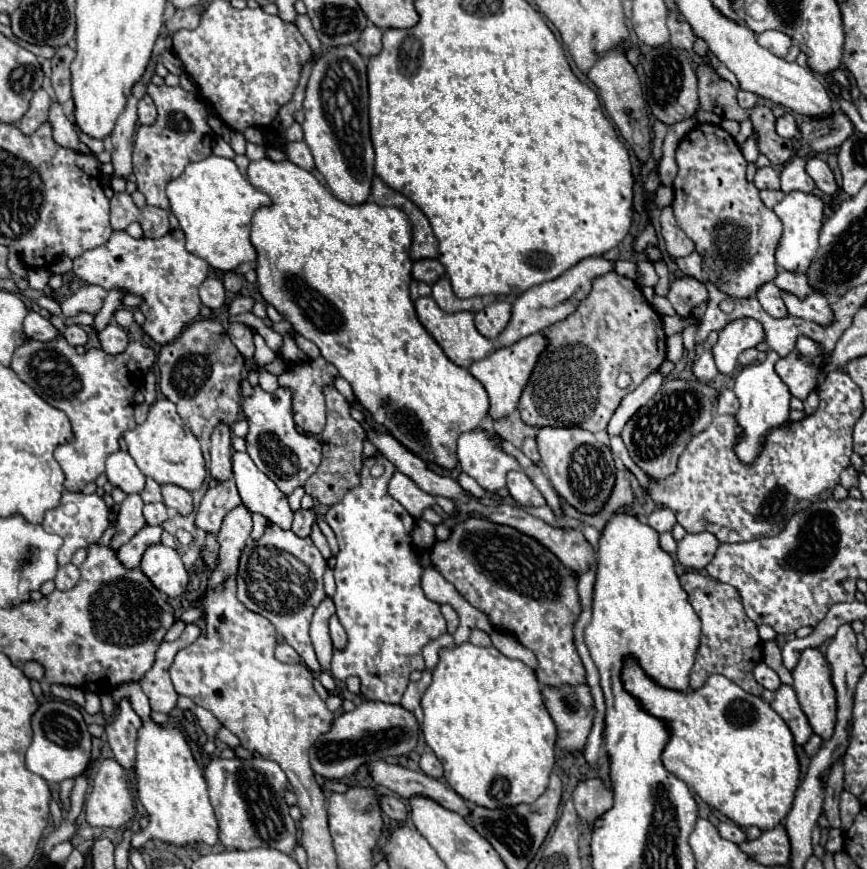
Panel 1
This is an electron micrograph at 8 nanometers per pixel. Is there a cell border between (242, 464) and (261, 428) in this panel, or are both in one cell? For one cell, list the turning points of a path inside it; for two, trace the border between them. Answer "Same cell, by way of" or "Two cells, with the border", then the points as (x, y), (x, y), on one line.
Two cells, with the border (246, 451), (255, 463), (255, 466), (263, 474), (269, 476), (277, 485), (277, 488), (288, 497)

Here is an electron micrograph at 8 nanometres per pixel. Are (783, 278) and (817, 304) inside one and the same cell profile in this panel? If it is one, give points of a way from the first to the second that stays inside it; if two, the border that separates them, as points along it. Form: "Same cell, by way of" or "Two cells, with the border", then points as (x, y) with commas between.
Two cells, with the border (780, 290), (787, 290), (787, 292), (795, 294), (795, 296), (798, 296), (802, 299), (806, 298), (810, 293), (812, 293), (812, 291)

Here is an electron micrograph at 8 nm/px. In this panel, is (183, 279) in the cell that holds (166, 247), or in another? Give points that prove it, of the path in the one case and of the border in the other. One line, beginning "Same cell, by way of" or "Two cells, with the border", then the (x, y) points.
Same cell, by way of (180, 256), (181, 279)

